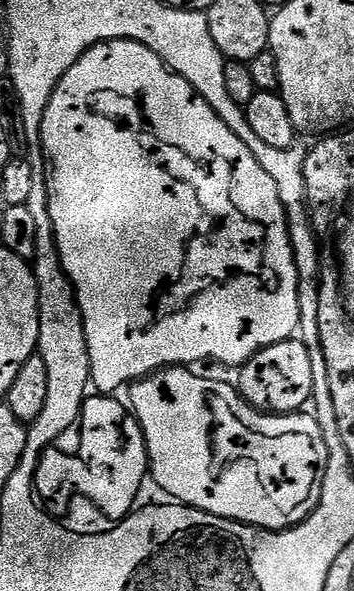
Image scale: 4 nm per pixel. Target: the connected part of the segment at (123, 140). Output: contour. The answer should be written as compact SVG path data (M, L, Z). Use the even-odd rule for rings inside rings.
M114 40L111 42L101 42L97 46L84 54L75 63L68 72L61 77L57 87L53 90L53 95L44 103L45 115L41 118L41 146L45 149L45 154L49 157L49 194L47 193L47 201L49 204L49 215L53 221L53 236L57 239L57 255L61 257L61 263L65 269L65 275L69 277L71 289L77 295L77 307L81 309L81 319L85 325L85 339L87 340L87 348L89 349L89 376L91 386L98 395L113 396L118 392L117 389L128 387L130 384L136 383L138 380L145 380L158 370L166 367L192 367L192 362L218 362L221 366L234 366L240 368L245 363L250 362L260 350L266 350L268 346L274 346L280 342L288 342L298 333L293 327L293 322L300 324L300 308L299 298L293 298L293 282L289 282L289 278L285 278L285 274L289 274L289 266L296 266L297 262L289 262L289 249L293 246L285 246L285 238L290 235L287 230L281 234L281 250L273 250L271 244L271 236L275 236L273 232L273 220L267 216L271 214L269 208L277 208L279 212L273 212L279 216L279 220L289 220L289 212L281 191L281 186L271 179L271 176L261 167L254 153L247 147L245 141L240 140L239 136L232 132L223 120L201 99L197 91L193 89L191 84L187 84L187 80L183 80L177 74L174 74L168 66L162 62L160 56L155 52L151 52L143 44L138 42L127 42L124 40Z

